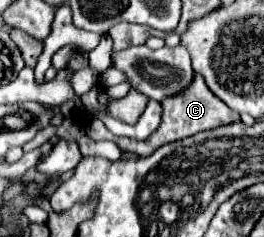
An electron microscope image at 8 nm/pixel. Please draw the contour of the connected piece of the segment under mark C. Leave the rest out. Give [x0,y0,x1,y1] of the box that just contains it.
[99,73,239,157]

